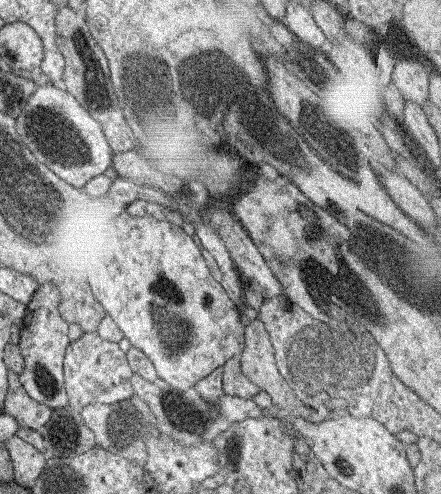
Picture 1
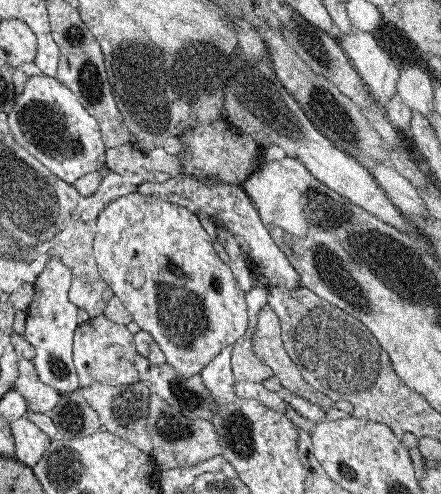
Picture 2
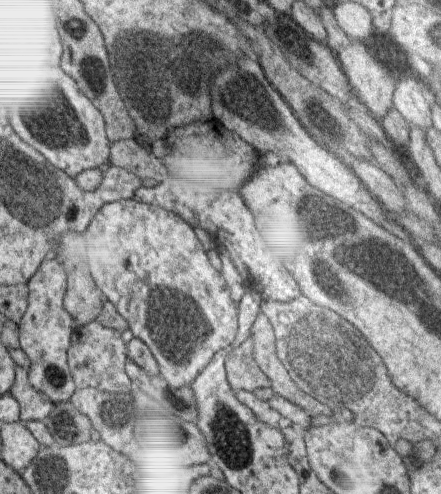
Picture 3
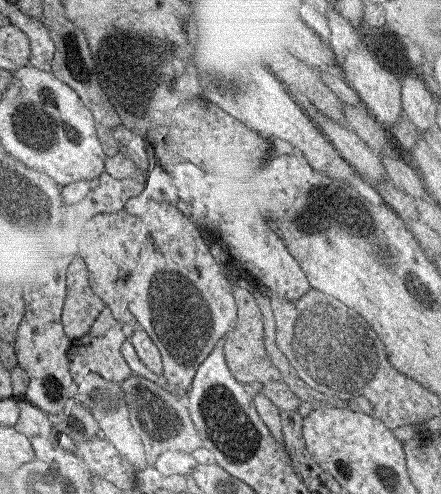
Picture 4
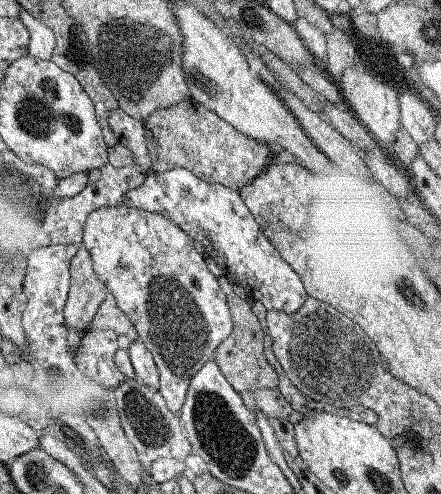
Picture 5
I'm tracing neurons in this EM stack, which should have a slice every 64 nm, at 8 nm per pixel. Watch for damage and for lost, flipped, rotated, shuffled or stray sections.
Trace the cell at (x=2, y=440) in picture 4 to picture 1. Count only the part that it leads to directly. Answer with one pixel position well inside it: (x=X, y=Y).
(x=28, y=464)

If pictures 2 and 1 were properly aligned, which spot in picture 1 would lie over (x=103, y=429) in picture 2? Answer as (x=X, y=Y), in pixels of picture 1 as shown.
(x=94, y=447)

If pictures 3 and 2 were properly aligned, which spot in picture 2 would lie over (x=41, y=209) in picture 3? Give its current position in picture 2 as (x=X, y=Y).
(x=35, y=216)

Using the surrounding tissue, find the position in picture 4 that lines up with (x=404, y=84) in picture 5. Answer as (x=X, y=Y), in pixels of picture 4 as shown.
(x=408, y=75)

